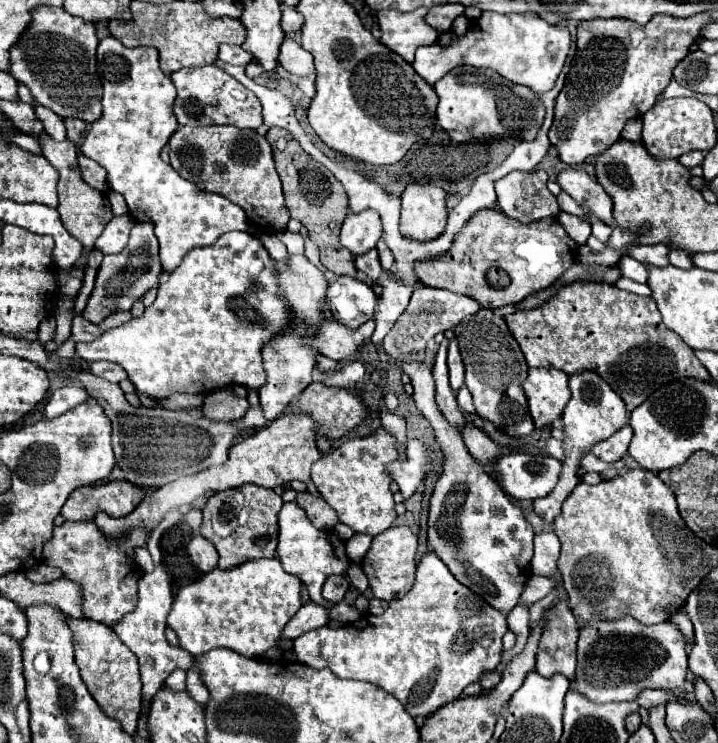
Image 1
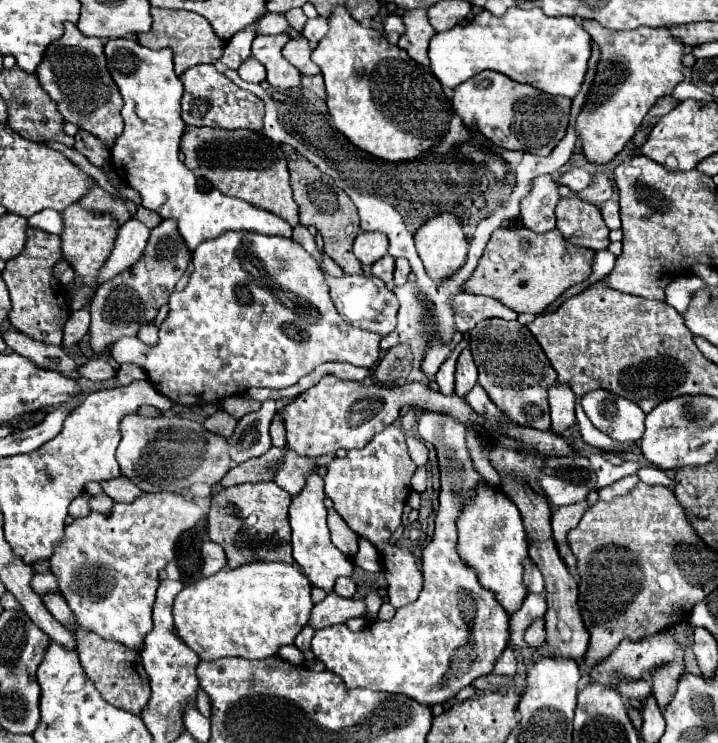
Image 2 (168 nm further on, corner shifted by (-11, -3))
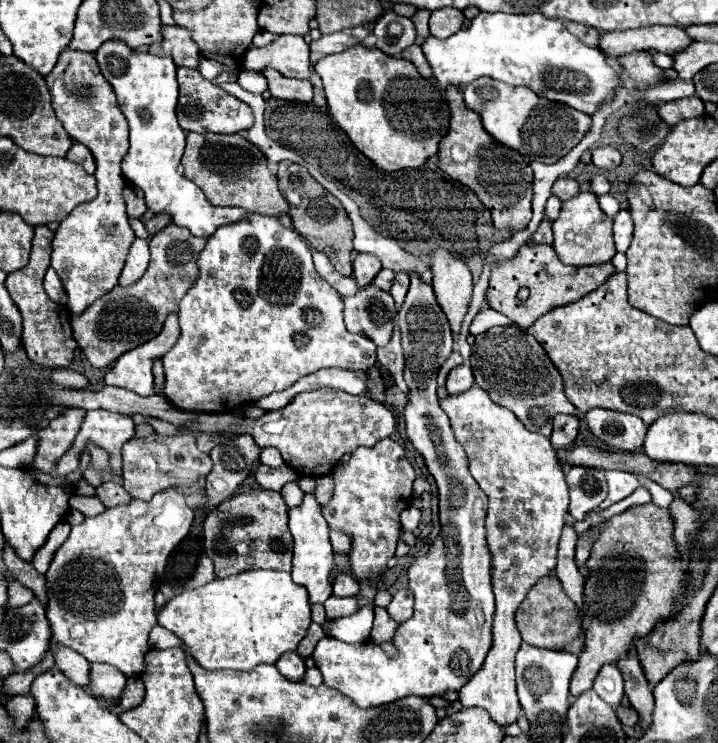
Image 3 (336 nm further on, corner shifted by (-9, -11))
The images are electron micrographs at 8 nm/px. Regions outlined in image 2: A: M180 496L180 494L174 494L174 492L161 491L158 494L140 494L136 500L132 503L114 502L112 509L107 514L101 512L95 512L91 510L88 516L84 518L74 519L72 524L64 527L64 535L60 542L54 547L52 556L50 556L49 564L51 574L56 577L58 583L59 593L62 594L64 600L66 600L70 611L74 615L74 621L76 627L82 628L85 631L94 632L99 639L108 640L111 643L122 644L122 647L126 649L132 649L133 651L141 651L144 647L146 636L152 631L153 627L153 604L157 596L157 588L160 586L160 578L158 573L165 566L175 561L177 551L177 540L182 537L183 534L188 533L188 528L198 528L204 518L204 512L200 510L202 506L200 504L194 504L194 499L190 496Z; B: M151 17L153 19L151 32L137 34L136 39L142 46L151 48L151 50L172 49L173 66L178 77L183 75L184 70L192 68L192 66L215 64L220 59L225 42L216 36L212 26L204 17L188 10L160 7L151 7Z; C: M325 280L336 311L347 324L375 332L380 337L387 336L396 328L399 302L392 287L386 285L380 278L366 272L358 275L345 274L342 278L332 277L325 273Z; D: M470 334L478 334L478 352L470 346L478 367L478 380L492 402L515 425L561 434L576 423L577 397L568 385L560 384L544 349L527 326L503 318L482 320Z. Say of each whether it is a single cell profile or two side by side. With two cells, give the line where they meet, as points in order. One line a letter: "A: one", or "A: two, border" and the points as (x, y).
A: one
B: one
C: one
D: two, border (558, 383), (552, 385), (547, 392), (551, 429)

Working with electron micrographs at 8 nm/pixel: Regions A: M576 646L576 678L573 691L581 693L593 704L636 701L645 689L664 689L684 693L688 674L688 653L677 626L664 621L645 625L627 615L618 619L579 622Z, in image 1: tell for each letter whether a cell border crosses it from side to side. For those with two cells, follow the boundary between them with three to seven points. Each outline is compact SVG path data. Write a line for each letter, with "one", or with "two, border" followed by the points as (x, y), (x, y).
A: one

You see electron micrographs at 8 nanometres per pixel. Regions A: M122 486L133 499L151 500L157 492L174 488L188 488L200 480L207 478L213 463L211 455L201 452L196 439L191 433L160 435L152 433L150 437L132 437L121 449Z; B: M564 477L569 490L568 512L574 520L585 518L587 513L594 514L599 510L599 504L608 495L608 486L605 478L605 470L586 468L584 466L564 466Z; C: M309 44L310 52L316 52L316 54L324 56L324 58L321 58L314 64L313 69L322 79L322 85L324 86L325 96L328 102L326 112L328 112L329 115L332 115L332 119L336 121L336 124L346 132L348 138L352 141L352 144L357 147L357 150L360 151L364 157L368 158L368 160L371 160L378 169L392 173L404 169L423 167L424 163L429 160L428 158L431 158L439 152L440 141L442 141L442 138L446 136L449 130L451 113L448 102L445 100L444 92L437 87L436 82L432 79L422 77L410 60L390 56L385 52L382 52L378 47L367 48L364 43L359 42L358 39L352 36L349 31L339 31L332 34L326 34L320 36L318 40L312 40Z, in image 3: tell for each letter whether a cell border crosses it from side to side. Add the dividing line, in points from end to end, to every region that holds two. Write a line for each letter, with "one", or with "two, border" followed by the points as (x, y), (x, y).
A: one
B: one
C: two, border (359, 42), (353, 43), (341, 51), (328, 53), (324, 56)

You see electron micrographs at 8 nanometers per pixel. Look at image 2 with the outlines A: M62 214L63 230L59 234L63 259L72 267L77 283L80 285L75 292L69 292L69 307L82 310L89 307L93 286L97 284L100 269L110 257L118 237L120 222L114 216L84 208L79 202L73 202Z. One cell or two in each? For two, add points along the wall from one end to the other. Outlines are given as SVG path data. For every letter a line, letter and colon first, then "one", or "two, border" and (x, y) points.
A: one

